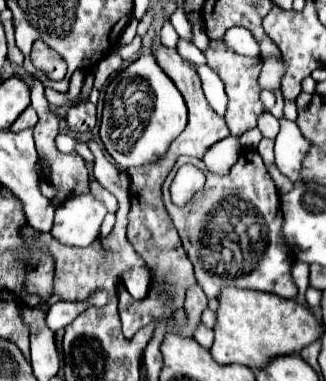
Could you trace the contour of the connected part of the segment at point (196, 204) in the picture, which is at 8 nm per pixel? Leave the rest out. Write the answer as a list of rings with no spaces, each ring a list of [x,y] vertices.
[[[242,149],[238,163],[224,177],[208,173],[202,159],[180,157],[176,165],[184,163],[192,163],[202,169],[206,183],[184,207],[174,205],[166,191],[164,205],[182,237],[184,251],[194,265],[196,281],[204,289],[206,297],[218,297],[222,287],[234,285],[294,299],[298,295],[290,275],[294,257],[280,237],[282,213],[278,189],[256,149]]]

